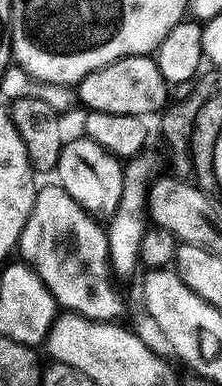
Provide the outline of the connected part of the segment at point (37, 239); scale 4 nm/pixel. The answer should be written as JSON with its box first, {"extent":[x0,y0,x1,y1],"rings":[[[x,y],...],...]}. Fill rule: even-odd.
{"extent":[19,186,125,323],"rings":[[[42,186],[21,234],[19,255],[21,251],[20,258],[45,282],[58,308],[94,319],[96,323],[111,323],[120,320],[125,303],[113,288],[109,236],[106,228],[97,223],[100,222],[84,211],[61,186]]]}

